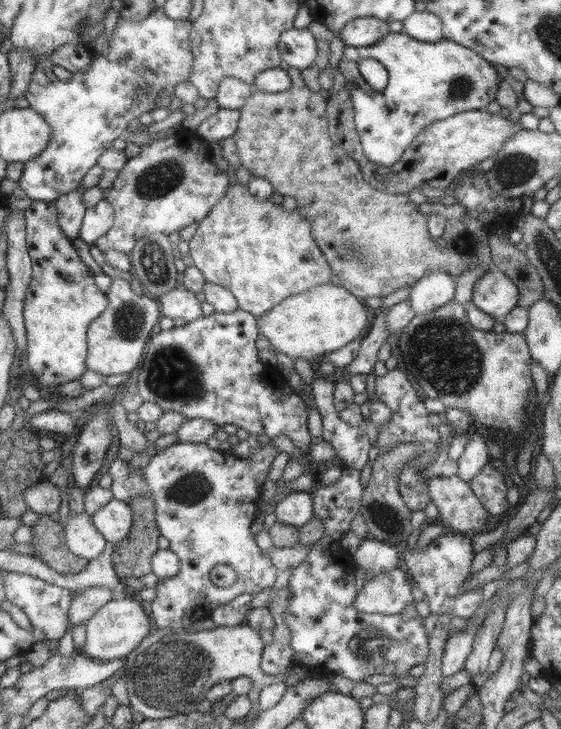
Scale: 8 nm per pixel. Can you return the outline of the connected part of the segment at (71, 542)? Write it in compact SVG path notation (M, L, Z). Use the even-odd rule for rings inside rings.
M85 511L77 515L68 515L64 527L67 548L75 555L87 561L97 557L105 549L106 540L93 526Z

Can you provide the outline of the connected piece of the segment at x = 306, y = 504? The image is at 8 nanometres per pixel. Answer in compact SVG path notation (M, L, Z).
M293 491L273 504L276 522L300 528L314 516L310 492Z

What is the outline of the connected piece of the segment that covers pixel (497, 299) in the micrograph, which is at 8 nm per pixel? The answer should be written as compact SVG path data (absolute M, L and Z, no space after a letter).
M491 267L475 280L471 302L481 312L501 320L517 306L518 288L503 272Z

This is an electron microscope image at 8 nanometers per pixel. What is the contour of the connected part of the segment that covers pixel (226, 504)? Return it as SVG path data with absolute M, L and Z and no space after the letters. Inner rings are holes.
M175 442L169 444L161 451L157 451L149 459L149 463L142 469L143 480L147 482L154 502L154 517L159 534L168 542L168 549L173 551L180 561L178 574L161 579L157 583L156 596L151 603L151 622L153 629L177 629L190 630L192 624L209 617L211 610L222 606L239 594L256 595L263 588L272 586L277 573L271 565L266 554L261 550L249 530L254 521L260 489L267 480L267 472L272 460L278 454L273 445L264 445L255 450L249 457L239 459L231 451L220 451L208 448L205 443ZM217 564L225 564L232 568L237 575L235 582L226 588L219 588L211 584L209 580L210 570Z

